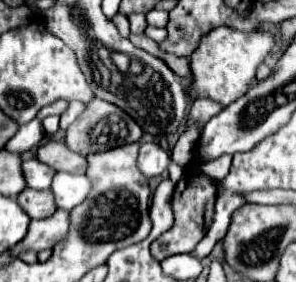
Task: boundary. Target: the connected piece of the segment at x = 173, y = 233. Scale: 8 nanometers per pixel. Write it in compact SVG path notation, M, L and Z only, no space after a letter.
M190 163L182 175L182 179L176 183L176 191L172 197L172 211L174 221L184 221L184 227L172 227L166 233L162 233L154 243L168 243L168 255L174 253L192 253L196 245L204 239L208 225L214 215L214 201L216 201L216 183L208 181L198 169L196 163Z

